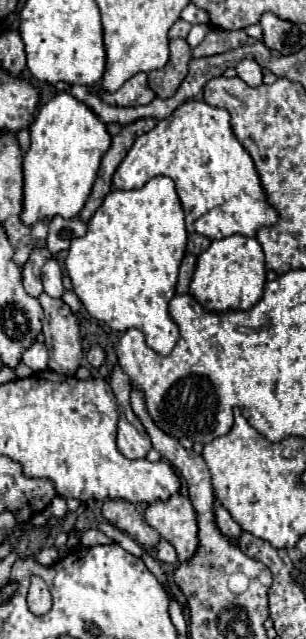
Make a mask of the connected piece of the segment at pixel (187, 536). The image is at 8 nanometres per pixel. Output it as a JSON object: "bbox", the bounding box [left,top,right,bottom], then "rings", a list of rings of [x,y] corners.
{"bbox":[144,493,198,563],"rings":[[[180,493],[168,501],[156,501],[148,505],[144,517],[162,539],[174,545],[178,563],[186,563],[194,557],[198,547],[198,515],[188,495]]]}

